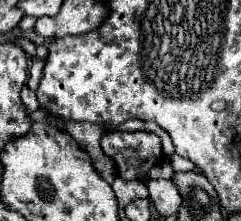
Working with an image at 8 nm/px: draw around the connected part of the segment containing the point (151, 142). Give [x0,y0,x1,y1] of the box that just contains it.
[102,131,162,181]

